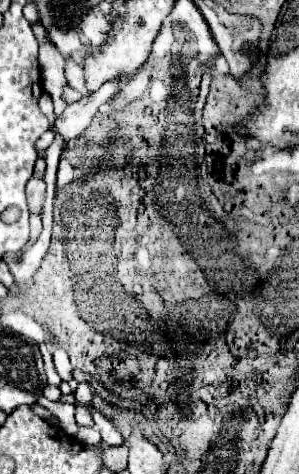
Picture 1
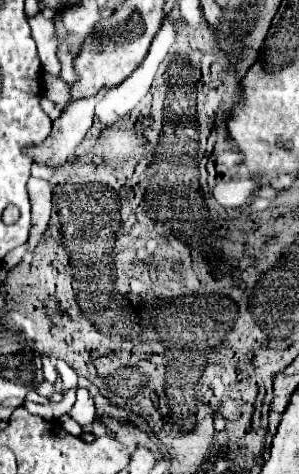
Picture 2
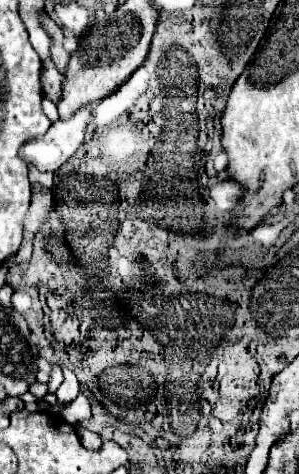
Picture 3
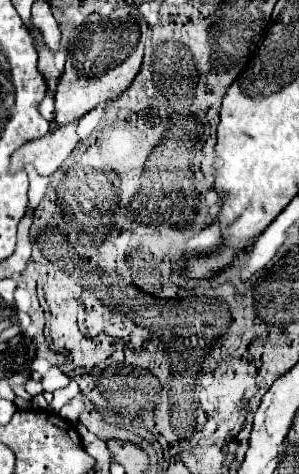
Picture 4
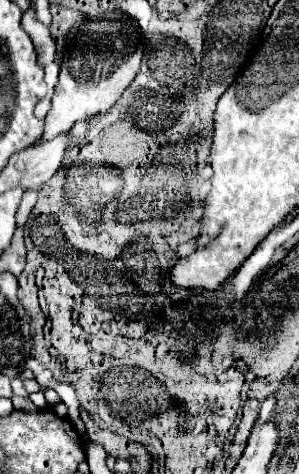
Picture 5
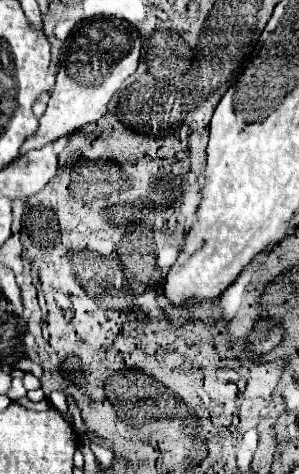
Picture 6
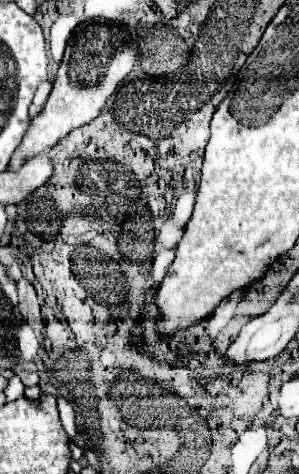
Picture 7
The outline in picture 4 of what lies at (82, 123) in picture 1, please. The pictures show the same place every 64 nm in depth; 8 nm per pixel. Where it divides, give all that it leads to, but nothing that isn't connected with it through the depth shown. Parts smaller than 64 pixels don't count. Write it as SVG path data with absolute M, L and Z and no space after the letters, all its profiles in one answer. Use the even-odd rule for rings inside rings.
M76 120L66 126L56 126L54 132L48 132L46 136L24 144L14 152L12 168L24 168L26 164L34 164L38 174L54 174L80 142L76 126Z

